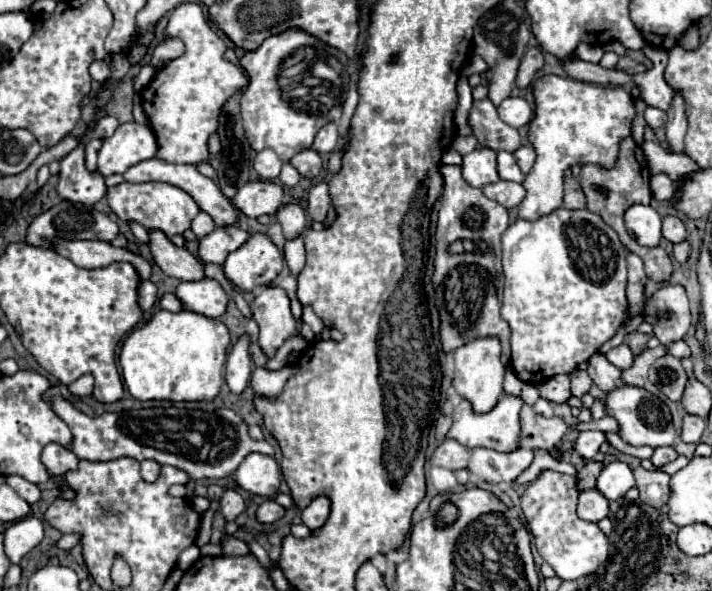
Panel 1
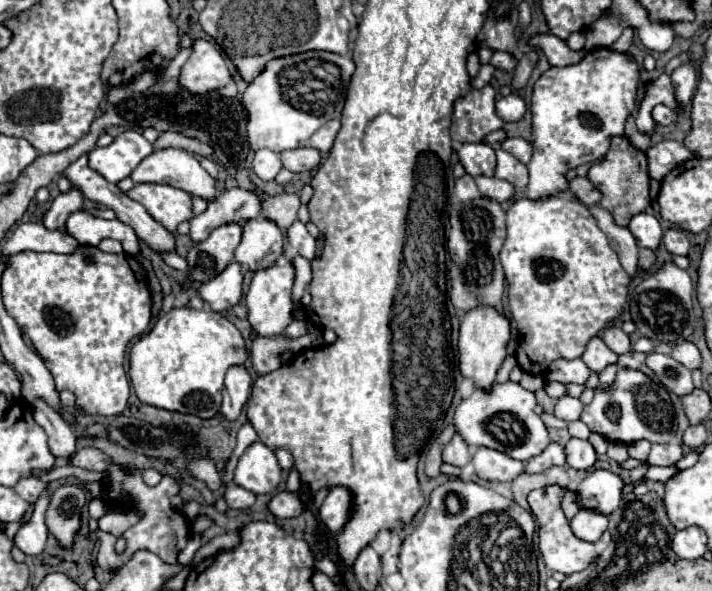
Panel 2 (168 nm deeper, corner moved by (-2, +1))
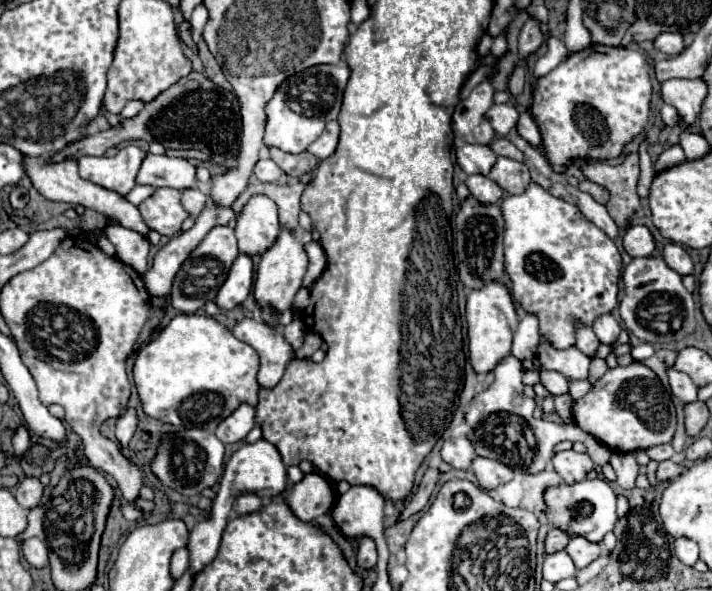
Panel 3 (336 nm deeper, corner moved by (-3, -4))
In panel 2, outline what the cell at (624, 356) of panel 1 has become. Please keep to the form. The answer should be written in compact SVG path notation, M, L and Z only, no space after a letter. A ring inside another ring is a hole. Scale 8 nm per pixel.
M607 326L603 330L603 340L617 354L625 354L631 350L631 340L619 326Z

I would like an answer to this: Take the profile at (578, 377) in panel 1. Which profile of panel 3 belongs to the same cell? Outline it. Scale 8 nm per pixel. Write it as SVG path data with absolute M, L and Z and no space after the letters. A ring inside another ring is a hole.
M544 339L538 345L538 359L540 359L540 367L546 371L558 371L562 373L568 381L576 381L576 379L588 379L588 365L590 359L578 351L576 347L558 351L554 347L550 347Z

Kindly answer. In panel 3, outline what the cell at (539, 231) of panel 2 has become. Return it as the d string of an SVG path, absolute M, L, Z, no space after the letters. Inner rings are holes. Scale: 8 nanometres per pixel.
M530 183L530 187L522 193L522 195L508 195L506 199L502 199L502 215L504 215L504 221L506 221L506 231L504 231L504 269L512 281L512 297L514 301L530 315L536 315L538 321L540 321L540 335L550 343L554 345L554 349L568 349L568 347L574 347L576 345L576 329L578 325L592 325L600 315L606 315L606 313L612 313L616 307L618 307L618 281L620 281L620 269L622 269L622 257L620 257L620 251L618 247L614 245L612 239L608 239L594 223L586 221L582 217L582 213L578 211L576 205L570 205L554 195L550 195L548 191L544 191L540 185L536 183Z

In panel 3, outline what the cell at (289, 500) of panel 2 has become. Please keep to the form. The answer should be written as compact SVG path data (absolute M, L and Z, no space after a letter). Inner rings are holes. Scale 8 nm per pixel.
M310 473L302 481L294 483L286 503L300 521L308 523L330 511L334 503L334 491L326 477Z

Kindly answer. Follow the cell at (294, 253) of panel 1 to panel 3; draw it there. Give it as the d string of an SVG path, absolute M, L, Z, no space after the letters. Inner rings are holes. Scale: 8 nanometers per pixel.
M292 307L292 313L294 313L294 319L292 319L290 325L284 327L284 337L286 337L286 341L288 341L294 349L298 349L298 347L302 345L302 341L304 341L302 321L300 321L300 309L298 309L298 307Z

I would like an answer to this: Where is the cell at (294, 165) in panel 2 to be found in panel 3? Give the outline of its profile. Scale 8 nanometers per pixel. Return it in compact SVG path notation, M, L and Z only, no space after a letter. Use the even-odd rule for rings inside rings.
M272 147L270 157L290 177L300 177L300 175L306 175L306 173L312 173L318 167L318 159L308 151L292 155L292 153L284 153L284 151Z

